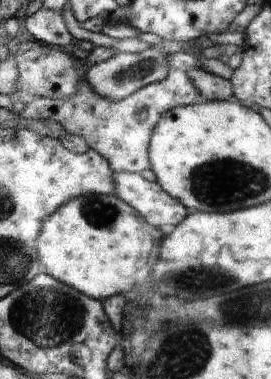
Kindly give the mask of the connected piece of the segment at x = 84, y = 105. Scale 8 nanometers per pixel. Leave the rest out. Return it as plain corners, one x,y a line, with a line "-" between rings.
171,68
167,79
140,88
127,99
120,101
99,96
83,80
80,81
79,92
71,98
33,99
21,110
27,119
58,122
67,133
81,135
91,149
108,161
114,173
140,173
149,168
149,136
161,117
172,108
187,106
200,100
188,73

